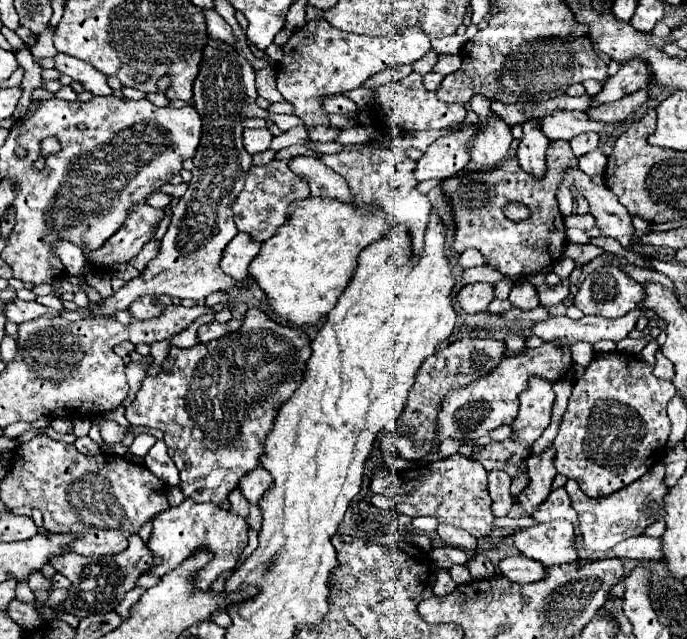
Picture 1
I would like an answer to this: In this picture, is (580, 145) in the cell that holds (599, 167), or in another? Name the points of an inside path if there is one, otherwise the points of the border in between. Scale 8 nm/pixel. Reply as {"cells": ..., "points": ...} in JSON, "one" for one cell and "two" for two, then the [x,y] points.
{"cells":"two","points":[[578,159],[581,156],[584,156],[585,154],[588,154],[589,152],[592,152],[593,150],[596,150],[600,147]]}

